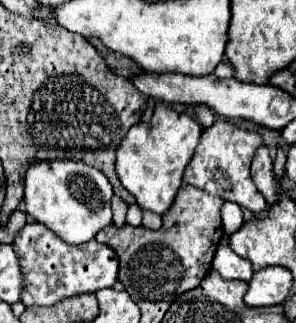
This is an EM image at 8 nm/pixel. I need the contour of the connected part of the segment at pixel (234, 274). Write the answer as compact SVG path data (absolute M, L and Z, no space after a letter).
M220 246L214 254L214 260L212 260L212 268L220 272L222 278L226 280L244 280L244 282L250 282L252 278L252 266L246 258L240 258L238 254L234 254L230 250L230 246Z

